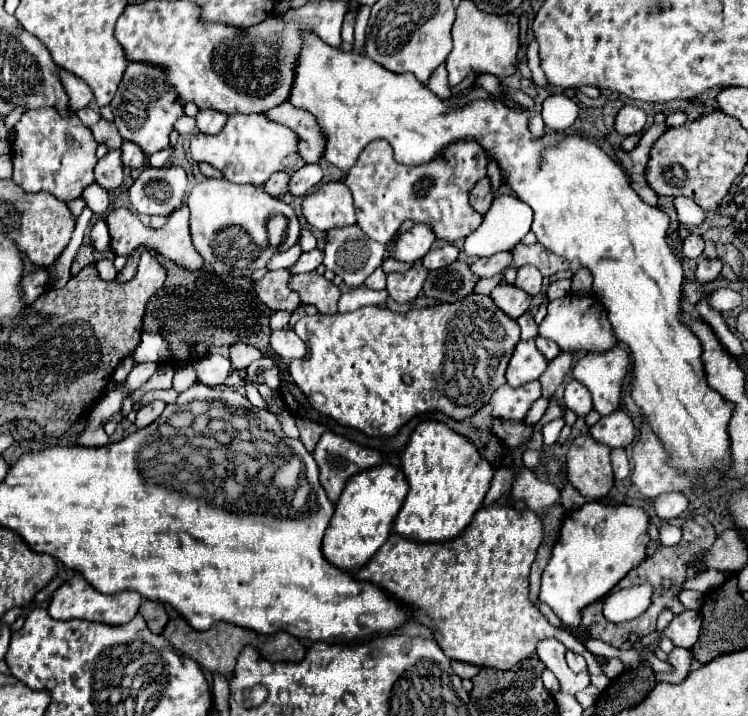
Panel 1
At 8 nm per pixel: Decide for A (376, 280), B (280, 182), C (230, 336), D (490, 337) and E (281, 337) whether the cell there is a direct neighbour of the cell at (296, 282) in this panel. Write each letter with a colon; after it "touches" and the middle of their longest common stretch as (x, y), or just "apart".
A: apart
B: apart
C: apart
D: touches (325, 313)
E: apart

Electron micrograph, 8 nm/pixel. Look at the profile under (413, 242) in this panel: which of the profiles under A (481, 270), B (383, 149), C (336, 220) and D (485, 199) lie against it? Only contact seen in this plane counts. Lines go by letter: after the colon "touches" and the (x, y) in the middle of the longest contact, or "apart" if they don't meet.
A: apart
B: touches (429, 226)
C: apart
D: apart

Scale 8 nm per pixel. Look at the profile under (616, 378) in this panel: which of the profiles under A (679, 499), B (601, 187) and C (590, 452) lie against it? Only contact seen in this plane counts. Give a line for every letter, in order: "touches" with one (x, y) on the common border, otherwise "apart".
A: apart
B: touches (624, 345)
C: apart

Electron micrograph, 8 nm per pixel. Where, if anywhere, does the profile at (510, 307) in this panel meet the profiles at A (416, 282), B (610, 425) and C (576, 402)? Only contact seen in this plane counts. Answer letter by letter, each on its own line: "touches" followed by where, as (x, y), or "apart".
A: apart
B: apart
C: apart

